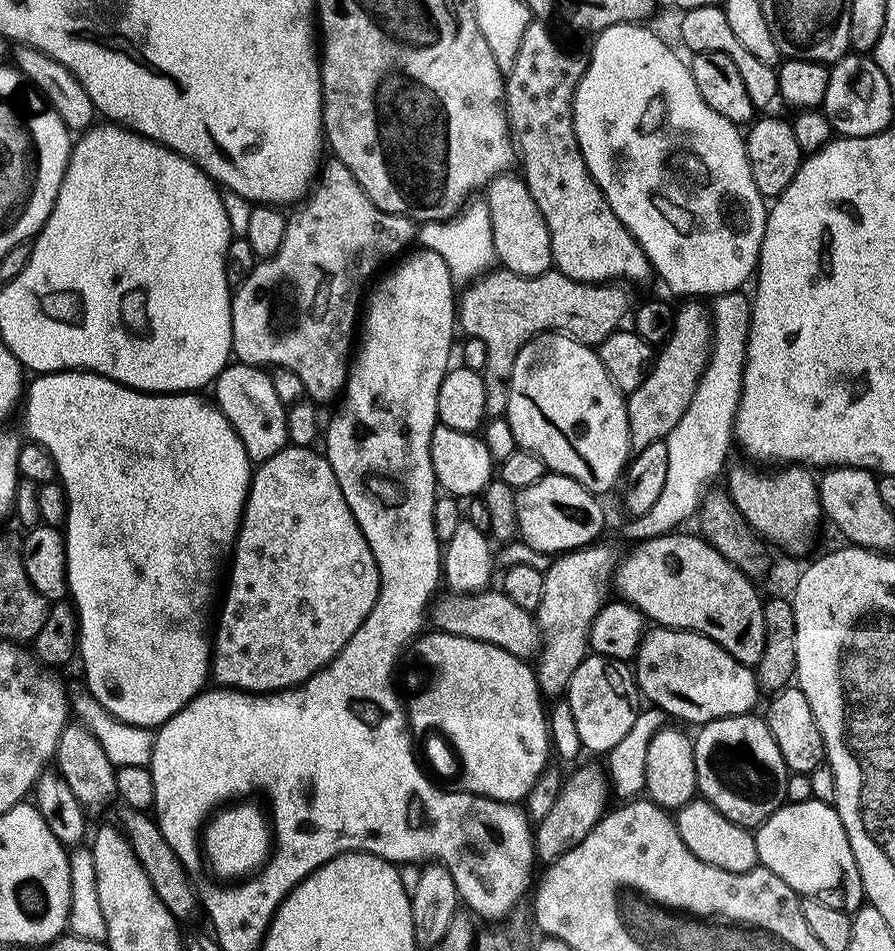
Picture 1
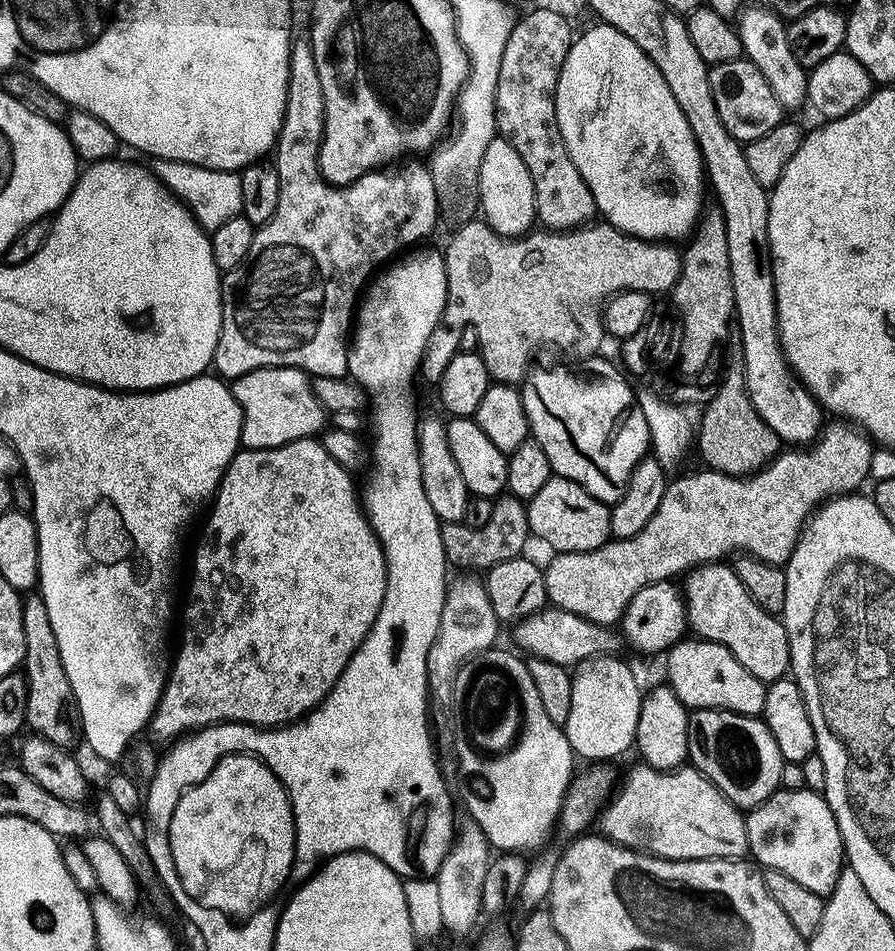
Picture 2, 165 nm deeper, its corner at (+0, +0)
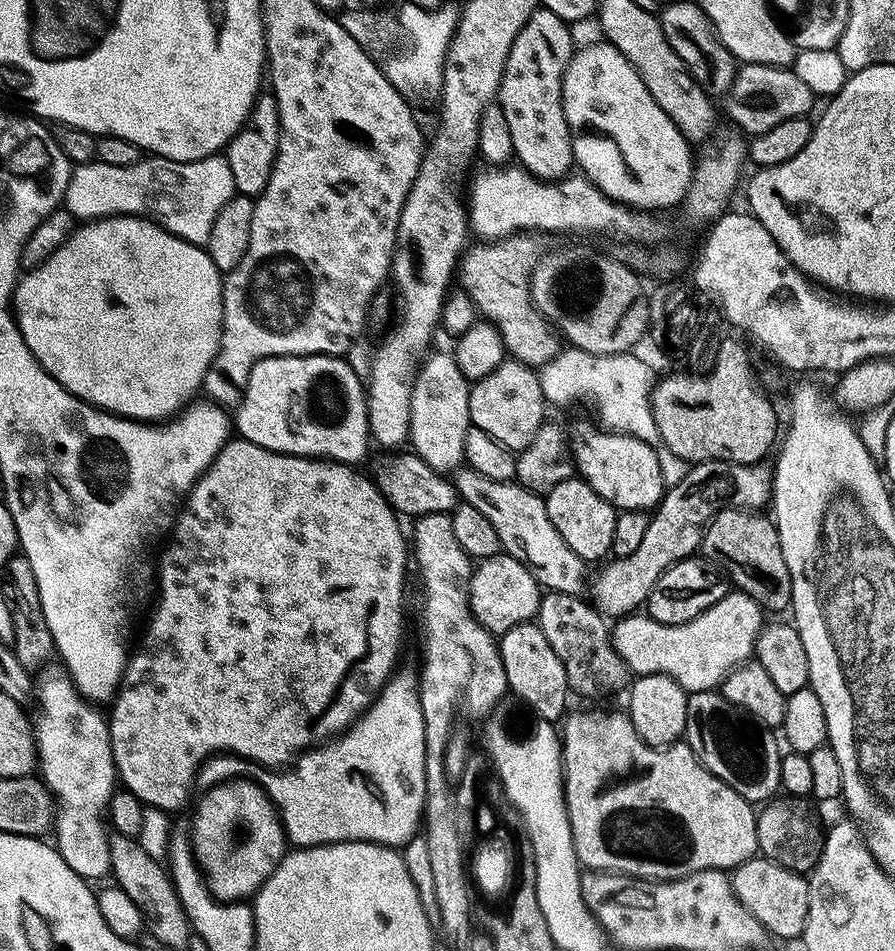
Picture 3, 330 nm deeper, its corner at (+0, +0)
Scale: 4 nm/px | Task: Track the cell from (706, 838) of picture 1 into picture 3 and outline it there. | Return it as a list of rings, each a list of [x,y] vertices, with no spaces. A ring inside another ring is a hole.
[[[623,711],[620,712],[576,712],[563,721],[562,751],[564,753],[564,801],[568,807],[570,830],[574,838],[574,850],[581,865],[588,870],[599,870],[622,876],[630,876],[637,880],[651,880],[663,882],[677,880],[702,870],[718,868],[731,870],[746,862],[751,856],[757,855],[756,847],[756,818],[757,809],[742,794],[735,792],[722,778],[718,778],[697,756],[687,743],[677,742],[669,744],[666,748],[651,748],[643,738],[634,730],[631,720]]]

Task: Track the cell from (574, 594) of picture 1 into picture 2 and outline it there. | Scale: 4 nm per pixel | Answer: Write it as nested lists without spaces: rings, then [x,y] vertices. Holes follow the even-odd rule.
[[[831,422],[825,423],[822,431],[811,444],[807,446],[792,446],[787,450],[781,451],[772,457],[767,464],[758,472],[753,472],[751,476],[731,476],[730,474],[722,474],[721,472],[713,472],[711,470],[703,470],[704,472],[692,472],[689,476],[680,476],[671,481],[666,491],[662,494],[662,502],[658,502],[658,510],[654,510],[654,518],[650,518],[650,522],[646,522],[646,526],[638,534],[634,534],[634,538],[626,538],[618,540],[609,539],[607,544],[598,546],[594,550],[586,550],[585,552],[562,552],[553,555],[552,561],[546,564],[544,568],[544,581],[546,582],[546,594],[549,601],[555,607],[566,610],[570,614],[578,614],[584,620],[589,620],[591,624],[601,626],[612,626],[623,617],[626,606],[634,598],[634,594],[638,594],[638,590],[642,590],[647,584],[654,582],[662,582],[663,580],[672,580],[681,574],[687,574],[694,568],[699,568],[701,564],[715,564],[723,561],[725,558],[731,557],[733,554],[743,554],[745,556],[753,556],[759,560],[765,560],[767,564],[777,566],[787,565],[788,559],[792,556],[794,546],[800,540],[800,532],[804,529],[806,521],[815,513],[821,504],[837,497],[847,496],[855,493],[864,484],[864,479],[872,472],[872,448],[874,444],[871,439],[861,429],[853,426],[848,422]]]

